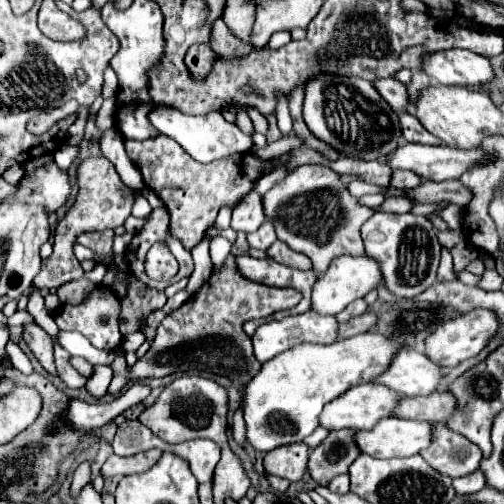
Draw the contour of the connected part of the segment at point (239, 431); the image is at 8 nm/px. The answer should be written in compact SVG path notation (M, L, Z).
M238 409L234 413L234 421L232 421L232 435L238 443L244 443L246 437L246 427L244 427L244 417L242 417L242 409Z

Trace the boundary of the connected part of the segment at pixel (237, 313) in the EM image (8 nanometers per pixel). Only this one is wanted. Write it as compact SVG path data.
M228 255L222 269L214 271L198 293L194 293L178 311L166 315L166 319L158 327L158 333L148 353L142 359L138 359L130 371L126 367L124 355L118 355L114 359L112 393L118 395L128 383L128 377L166 377L176 371L216 373L228 377L230 381L240 381L242 385L246 385L254 379L262 365L254 357L252 341L244 333L242 325L250 319L270 317L276 311L292 309L294 305L298 305L298 301L300 293L294 289L278 289L246 281L246 277L242 277L238 273L238 267L234 265L234 255Z

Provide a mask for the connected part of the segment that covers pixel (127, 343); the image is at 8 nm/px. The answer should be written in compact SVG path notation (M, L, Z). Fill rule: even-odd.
M140 330L123 336L122 346L125 351L136 351L146 340L145 335Z

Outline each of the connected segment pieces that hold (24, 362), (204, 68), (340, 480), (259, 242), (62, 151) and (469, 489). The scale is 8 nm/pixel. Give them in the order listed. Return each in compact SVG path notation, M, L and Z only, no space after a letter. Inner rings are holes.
M9 340L6 345L6 350L10 355L11 362L15 368L20 370L23 373L32 373L33 367L29 358L24 354L20 347Z
M192 45L188 49L184 61L186 61L186 67L190 69L190 73L196 79L202 79L210 71L212 59L214 59L214 51L210 47L206 47L206 45Z
M338 475L338 477L334 477L334 479L328 483L328 489L334 491L334 493L348 493L348 491L350 491L348 487L350 487L348 475Z
M264 221L262 227L254 233L248 233L246 235L246 241L250 247L256 247L256 249L268 249L274 241L276 241L276 231L274 231L274 225L270 221Z
M60 145L56 151L54 151L54 161L60 169L68 169L70 163L74 161L74 157L78 155L78 147L72 147L72 145Z
M474 471L470 475L464 475L464 477L458 477L454 479L454 489L458 495L468 495L468 493L474 493L474 491L480 491L484 485L486 485L486 477L482 477L482 471Z

